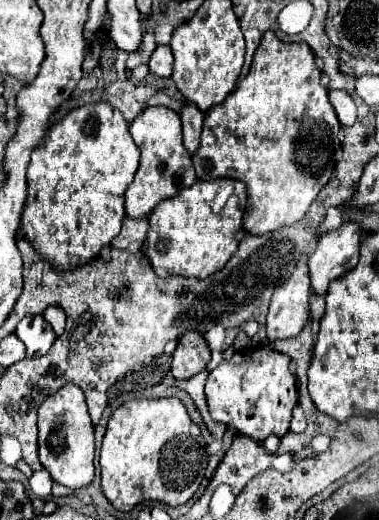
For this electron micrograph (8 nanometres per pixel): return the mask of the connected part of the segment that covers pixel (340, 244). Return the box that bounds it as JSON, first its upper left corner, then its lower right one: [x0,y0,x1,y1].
[309,222,363,294]

